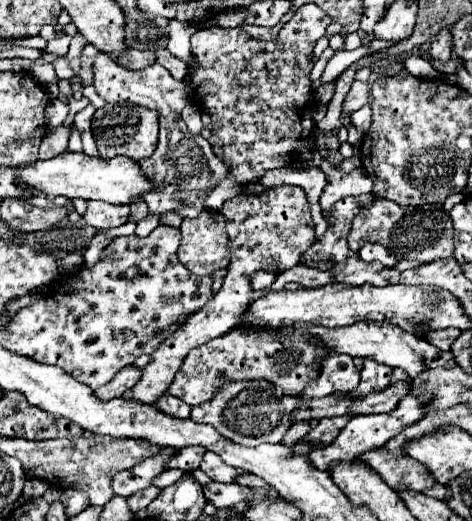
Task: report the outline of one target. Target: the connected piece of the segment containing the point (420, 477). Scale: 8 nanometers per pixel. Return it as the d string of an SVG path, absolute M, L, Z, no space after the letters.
M368 450L358 456L364 464L368 464L372 470L376 470L382 480L392 488L408 488L414 492L424 492L426 496L432 496L436 500L448 500L450 488L434 482L434 478L428 474L428 470L410 456L394 456L388 450Z

